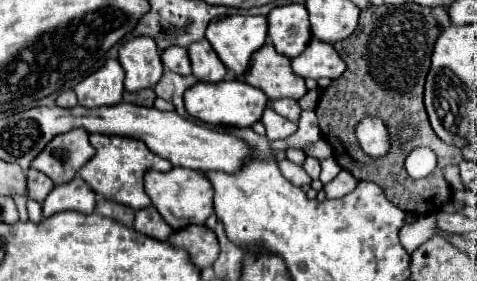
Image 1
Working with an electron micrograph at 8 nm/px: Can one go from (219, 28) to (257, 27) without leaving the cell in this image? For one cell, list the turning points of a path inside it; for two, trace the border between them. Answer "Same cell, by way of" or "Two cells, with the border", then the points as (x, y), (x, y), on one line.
Same cell, by way of (239, 35)

